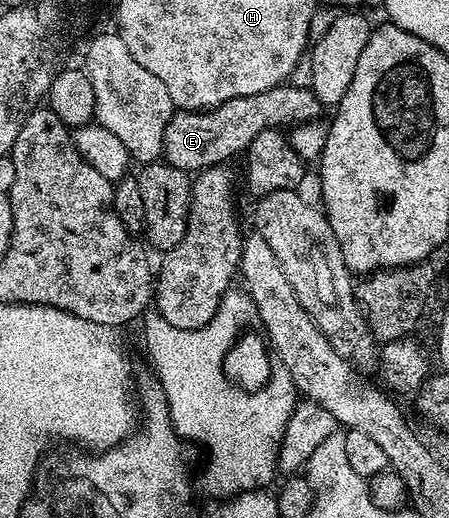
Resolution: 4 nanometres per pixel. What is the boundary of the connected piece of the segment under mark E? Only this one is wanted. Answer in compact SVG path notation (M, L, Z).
M294 82L279 84L277 88L252 94L244 98L232 98L220 106L201 112L175 111L168 122L164 145L165 163L180 170L197 174L205 168L225 165L234 155L245 153L250 143L269 128L285 129L287 126L306 124L309 120L319 119L324 106L316 98L309 86L297 88Z

